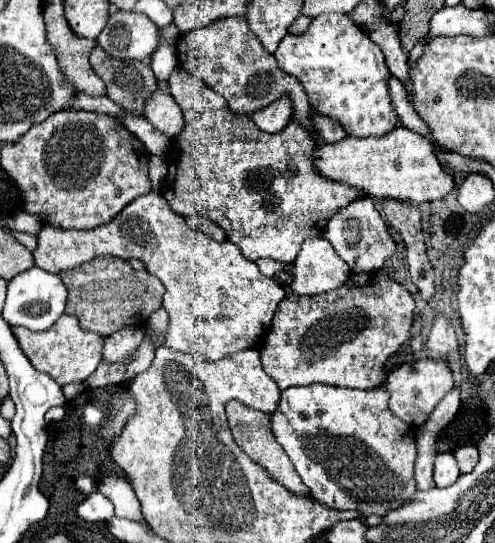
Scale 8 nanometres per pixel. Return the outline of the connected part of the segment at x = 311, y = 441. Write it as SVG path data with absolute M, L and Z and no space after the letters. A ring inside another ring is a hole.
M325 384L297 386L281 392L277 410L269 414L271 430L317 502L335 510L355 510L367 518L371 514L389 514L391 510L411 500L411 496L417 492L413 472L417 458L415 436L411 426L401 422L401 418L389 410L389 398L391 394L383 384L365 392Z

